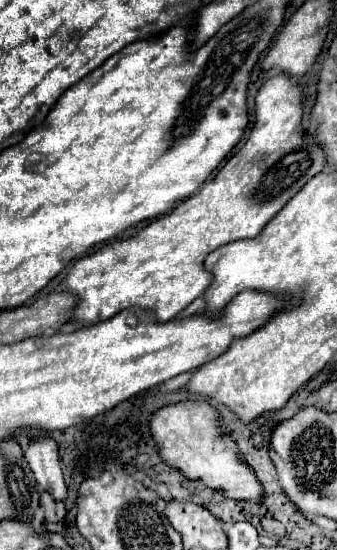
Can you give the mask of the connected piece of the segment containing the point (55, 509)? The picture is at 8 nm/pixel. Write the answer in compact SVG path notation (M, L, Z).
M43 492L41 494L41 506L43 506L43 510L45 510L45 520L47 522L59 522L59 520L63 520L63 516L65 516L65 504L63 502L57 502L51 494L47 494L47 492Z

